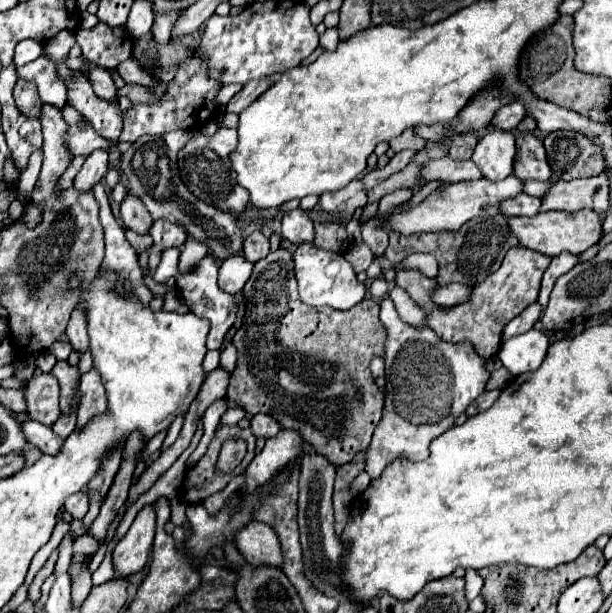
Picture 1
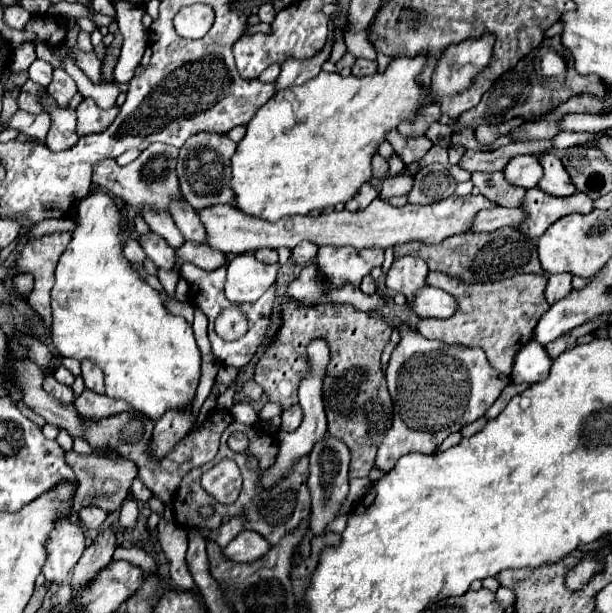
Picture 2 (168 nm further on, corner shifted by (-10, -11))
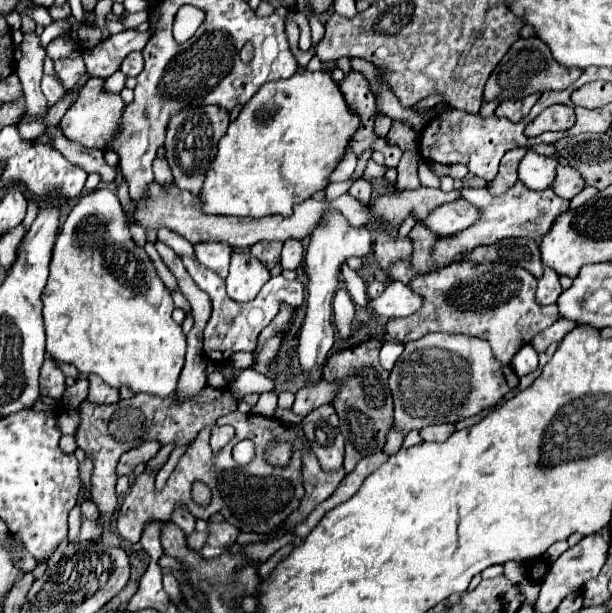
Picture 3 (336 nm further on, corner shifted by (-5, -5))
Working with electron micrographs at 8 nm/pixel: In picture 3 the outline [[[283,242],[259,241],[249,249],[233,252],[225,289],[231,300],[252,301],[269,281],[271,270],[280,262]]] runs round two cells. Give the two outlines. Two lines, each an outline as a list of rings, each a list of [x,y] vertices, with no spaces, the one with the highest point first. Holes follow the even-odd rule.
[[[259,241],[251,245],[249,253],[261,261],[265,267],[271,270],[280,262],[283,242],[281,241]]]
[[[248,249],[233,252],[228,276],[225,277],[225,289],[233,301],[252,301],[270,277],[269,269],[252,256]]]

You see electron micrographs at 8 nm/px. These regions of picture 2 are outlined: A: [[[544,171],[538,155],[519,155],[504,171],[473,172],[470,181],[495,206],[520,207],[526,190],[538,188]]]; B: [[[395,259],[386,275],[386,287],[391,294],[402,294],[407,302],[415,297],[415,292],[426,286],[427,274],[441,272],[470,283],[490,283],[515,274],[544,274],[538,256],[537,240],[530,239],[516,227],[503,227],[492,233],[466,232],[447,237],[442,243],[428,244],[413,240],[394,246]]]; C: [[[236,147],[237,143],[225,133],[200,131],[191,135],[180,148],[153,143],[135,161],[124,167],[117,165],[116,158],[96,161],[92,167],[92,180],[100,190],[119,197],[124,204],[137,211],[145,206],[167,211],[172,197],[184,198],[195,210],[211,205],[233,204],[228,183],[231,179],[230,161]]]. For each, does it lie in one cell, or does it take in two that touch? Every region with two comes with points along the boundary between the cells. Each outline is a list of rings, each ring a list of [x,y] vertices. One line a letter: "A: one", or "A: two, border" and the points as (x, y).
A: two, border (504, 171), (504, 176), (509, 182), (526, 189)
B: two, border (395, 258), (405, 254), (419, 256), (426, 262), (430, 271)
C: two, border (178, 148), (175, 169), (181, 197)

